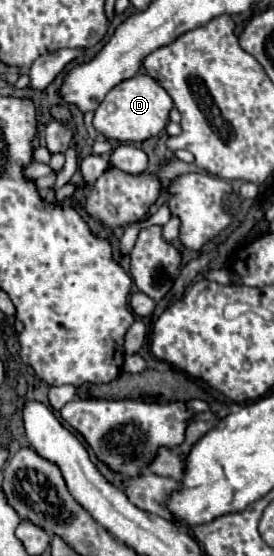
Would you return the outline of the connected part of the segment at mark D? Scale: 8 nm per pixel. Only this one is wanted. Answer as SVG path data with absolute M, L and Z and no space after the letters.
M136 74L134 78L120 82L106 94L106 98L100 102L98 110L94 112L94 128L100 134L104 134L108 140L144 142L146 138L158 136L166 128L172 106L174 104L170 100L170 96L154 78L150 78L146 74Z

